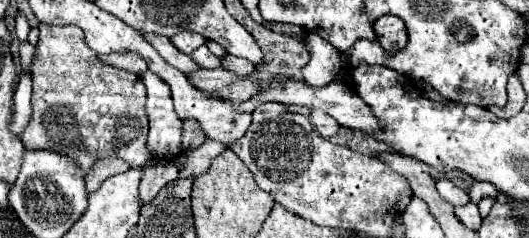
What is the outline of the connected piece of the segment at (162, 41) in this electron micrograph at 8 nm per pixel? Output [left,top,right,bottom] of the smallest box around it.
[145,36,201,74]

